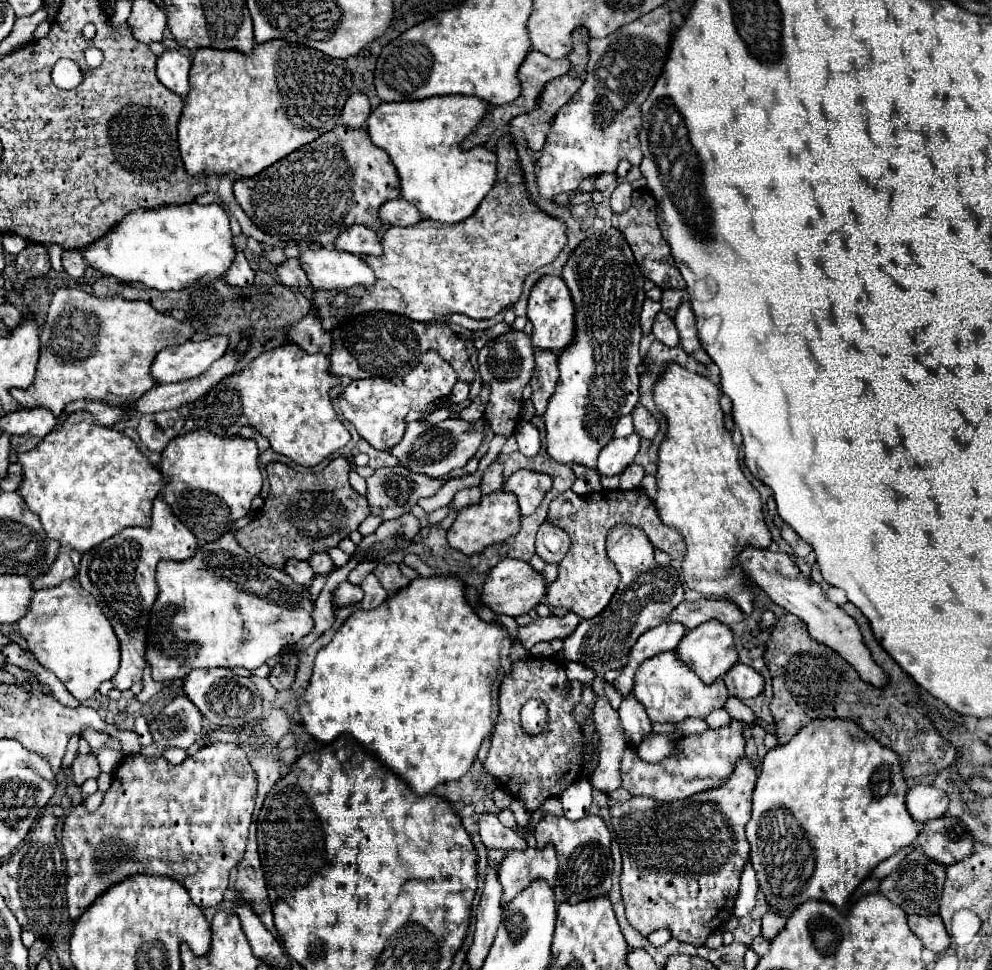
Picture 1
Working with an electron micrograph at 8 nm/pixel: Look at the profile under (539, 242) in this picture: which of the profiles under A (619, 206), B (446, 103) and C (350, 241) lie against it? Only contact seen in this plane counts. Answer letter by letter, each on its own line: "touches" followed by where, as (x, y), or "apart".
A: apart
B: touches (478, 205)
C: touches (376, 255)

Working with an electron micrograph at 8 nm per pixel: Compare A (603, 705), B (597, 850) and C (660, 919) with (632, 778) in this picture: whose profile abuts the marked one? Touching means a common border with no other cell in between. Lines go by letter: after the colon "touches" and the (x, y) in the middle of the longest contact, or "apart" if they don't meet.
A: touches (619, 766)
B: apart
C: touches (693, 794)

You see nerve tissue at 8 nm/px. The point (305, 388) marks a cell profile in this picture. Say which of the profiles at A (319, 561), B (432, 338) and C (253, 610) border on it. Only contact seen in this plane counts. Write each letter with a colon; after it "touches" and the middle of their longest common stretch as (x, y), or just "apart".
A: apart
B: touches (328, 368)
C: apart

